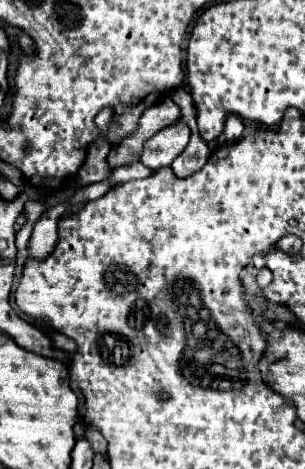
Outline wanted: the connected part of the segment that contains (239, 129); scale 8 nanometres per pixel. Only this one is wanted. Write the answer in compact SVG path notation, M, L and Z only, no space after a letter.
M229 116L229 120L225 120L225 128L219 136L219 142L235 142L243 136L243 130L245 130L245 124L239 116Z

